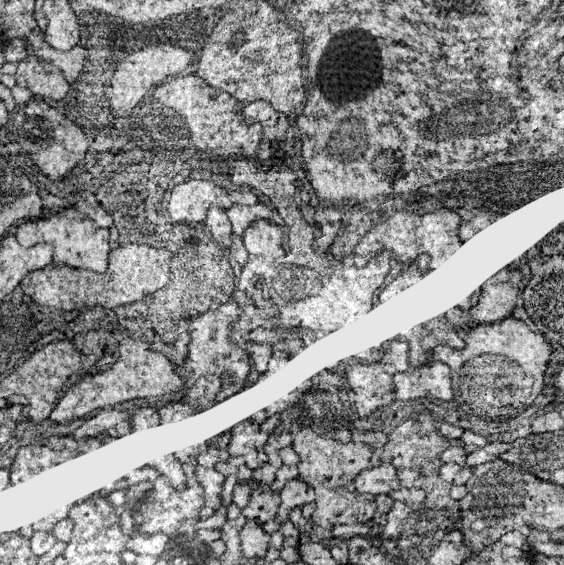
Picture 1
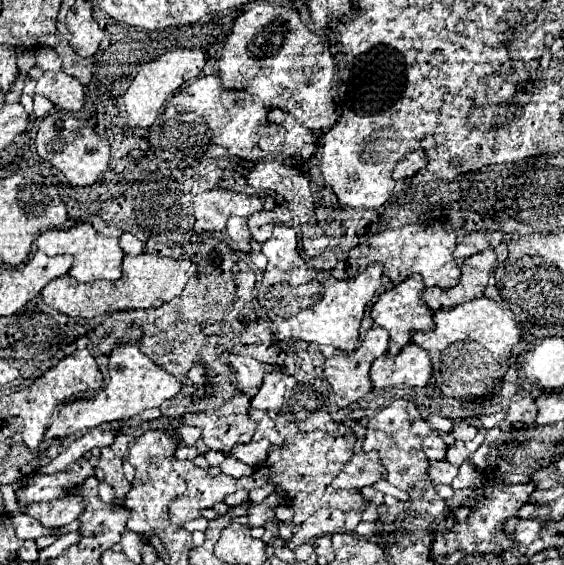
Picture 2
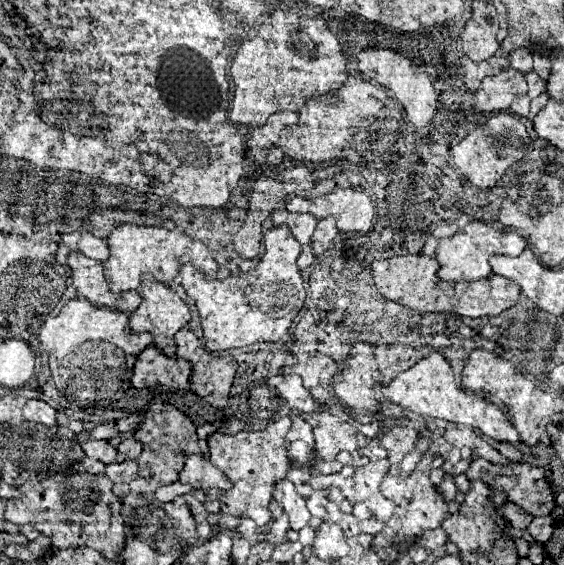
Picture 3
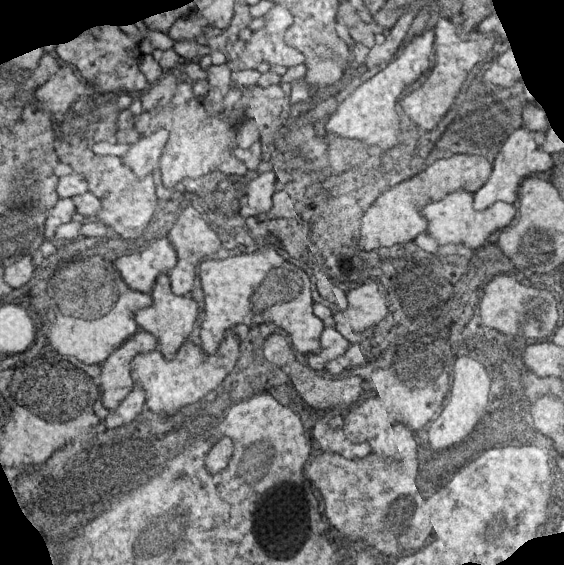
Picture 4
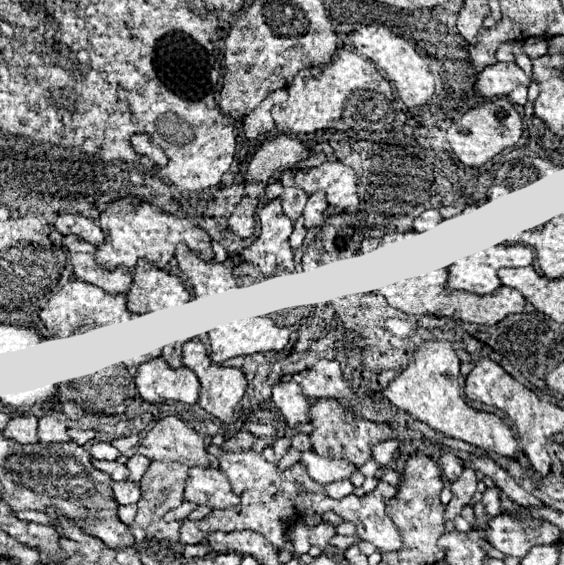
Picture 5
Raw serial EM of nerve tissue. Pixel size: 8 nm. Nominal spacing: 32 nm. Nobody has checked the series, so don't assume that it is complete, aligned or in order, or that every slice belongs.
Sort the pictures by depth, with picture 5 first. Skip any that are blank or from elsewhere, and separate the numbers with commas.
5, 2, 4, 3, 1

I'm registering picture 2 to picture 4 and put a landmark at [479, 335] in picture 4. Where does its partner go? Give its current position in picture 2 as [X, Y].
[118, 139]

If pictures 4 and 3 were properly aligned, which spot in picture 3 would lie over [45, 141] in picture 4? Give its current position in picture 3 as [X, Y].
[114, 523]

